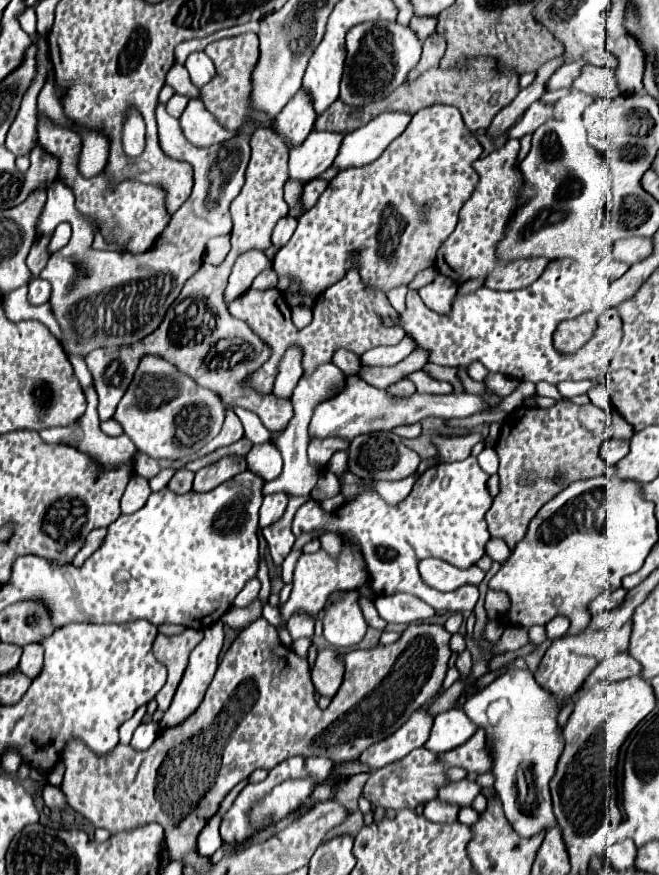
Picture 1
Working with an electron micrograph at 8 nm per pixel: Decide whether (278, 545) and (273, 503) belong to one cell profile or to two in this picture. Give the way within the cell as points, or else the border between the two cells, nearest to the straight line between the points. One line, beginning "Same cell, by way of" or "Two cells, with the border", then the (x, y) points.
Two cells, with the border (261, 528), (270, 526), (285, 513), (287, 504), (289, 504), (287, 493)

